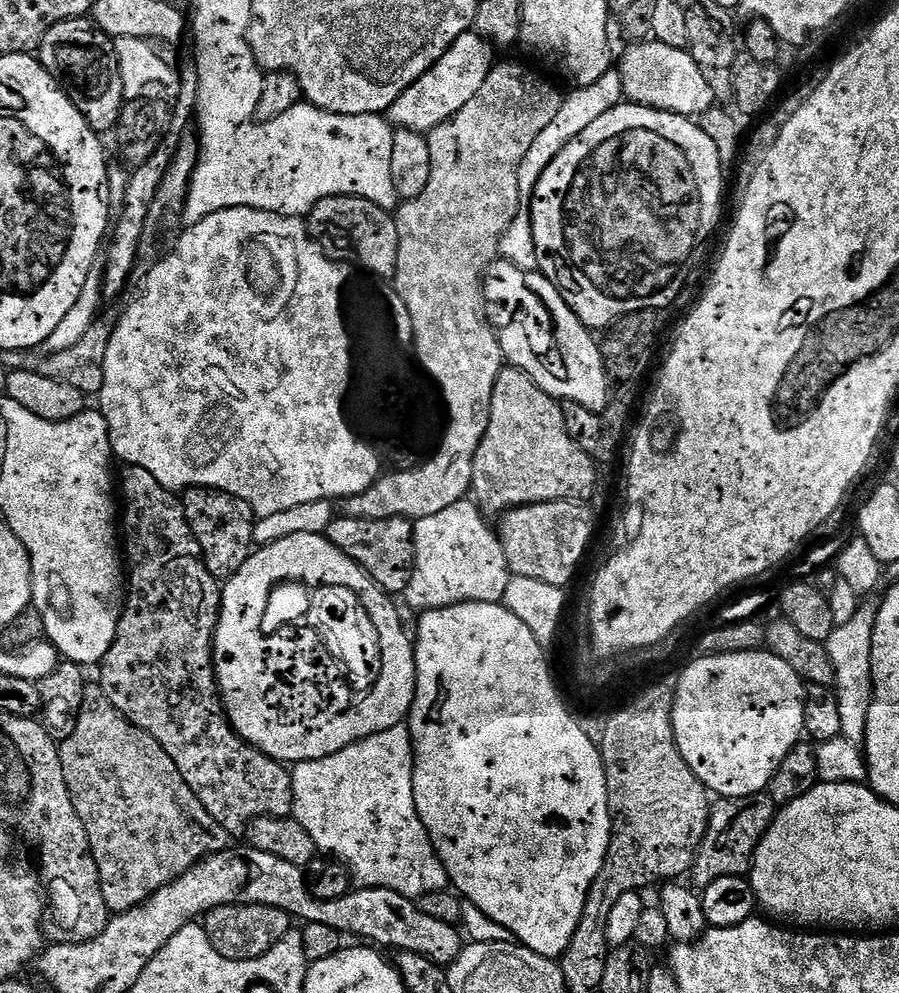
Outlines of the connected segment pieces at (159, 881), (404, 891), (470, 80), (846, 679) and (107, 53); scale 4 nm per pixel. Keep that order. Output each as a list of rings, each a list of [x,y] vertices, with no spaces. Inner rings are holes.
[[[92,682],[87,685],[85,702],[82,704],[77,726],[69,736],[63,737],[62,743],[59,745],[59,750],[60,761],[62,762],[62,774],[66,778],[66,786],[70,790],[70,798],[74,802],[74,810],[78,810],[78,814],[82,818],[82,826],[86,826],[86,834],[90,838],[92,853],[98,862],[102,898],[106,898],[106,906],[109,913],[119,914],[130,910],[134,906],[138,906],[142,902],[146,902],[154,893],[162,890],[162,886],[172,884],[182,874],[186,874],[186,870],[190,870],[199,860],[204,859],[206,856],[225,852],[230,847],[229,832],[213,818],[210,810],[206,810],[206,806],[202,806],[202,802],[194,794],[194,790],[182,778],[182,774],[178,770],[174,758],[170,758],[170,754],[166,754],[166,750],[162,750],[162,746],[149,732],[144,732],[138,726],[134,726],[129,722],[108,701],[104,689],[100,687],[99,683]]]
[[[403,723],[346,746],[336,754],[328,754],[326,758],[300,760],[297,768],[291,769],[293,819],[305,827],[319,851],[327,852],[346,865],[353,881],[361,888],[393,889],[403,896],[419,898],[449,887],[448,872],[442,866],[414,805],[414,764],[411,732]]]
[[[475,30],[459,36],[450,50],[446,50],[442,58],[438,58],[436,65],[426,70],[426,74],[422,74],[422,78],[418,78],[414,86],[407,88],[389,106],[386,113],[388,123],[396,128],[409,128],[415,132],[433,132],[439,124],[458,114],[458,110],[462,110],[462,106],[466,106],[466,102],[470,102],[470,98],[474,98],[474,94],[482,90],[482,82],[486,82],[494,66],[492,51],[493,45]]]
[[[861,603],[859,610],[850,622],[837,624],[826,641],[830,658],[834,662],[836,682],[834,691],[838,698],[838,710],[842,717],[840,735],[855,742],[863,741],[866,722],[870,718],[872,705],[872,643],[874,642],[874,622],[876,621],[875,603]]]
[[[77,18],[55,24],[39,46],[38,59],[44,69],[60,81],[82,118],[86,118],[97,134],[111,133],[115,129],[126,103],[124,83],[116,57],[116,41],[106,35],[95,20]]]

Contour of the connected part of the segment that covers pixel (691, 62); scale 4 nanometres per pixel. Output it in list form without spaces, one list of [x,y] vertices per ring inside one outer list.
[[[636,42],[624,52],[620,60],[618,71],[624,83],[625,97],[633,104],[643,104],[645,109],[673,112],[679,116],[699,118],[706,110],[710,110],[717,103],[716,96],[712,93],[712,84],[703,68],[693,58],[691,51],[655,42]]]

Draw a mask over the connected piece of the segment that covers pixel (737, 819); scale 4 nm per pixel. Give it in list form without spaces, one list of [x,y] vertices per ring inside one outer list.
[[[767,791],[755,792],[752,796],[717,799],[712,805],[712,817],[708,819],[704,841],[696,851],[696,861],[690,873],[691,883],[703,890],[710,886],[710,882],[718,882],[718,878],[747,877],[752,871],[752,859],[756,857],[758,846],[777,811],[778,805],[768,797]]]

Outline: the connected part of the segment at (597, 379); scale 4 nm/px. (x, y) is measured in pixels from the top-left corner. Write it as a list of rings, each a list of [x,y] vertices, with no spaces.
[[[534,272],[532,278],[532,296],[550,310],[556,310],[560,318],[560,328],[556,328],[558,336],[552,336],[552,326],[550,326],[550,336],[546,328],[536,328],[536,316],[530,320],[530,310],[524,314],[516,314],[514,322],[507,331],[499,331],[500,345],[504,351],[505,361],[511,367],[519,368],[534,381],[543,392],[556,397],[563,402],[573,400],[582,406],[598,413],[605,411],[604,407],[608,404],[608,380],[610,373],[604,368],[604,353],[601,345],[596,344],[593,333],[582,323],[566,306],[566,302],[558,302],[558,293],[560,293],[545,276],[539,272]]]

